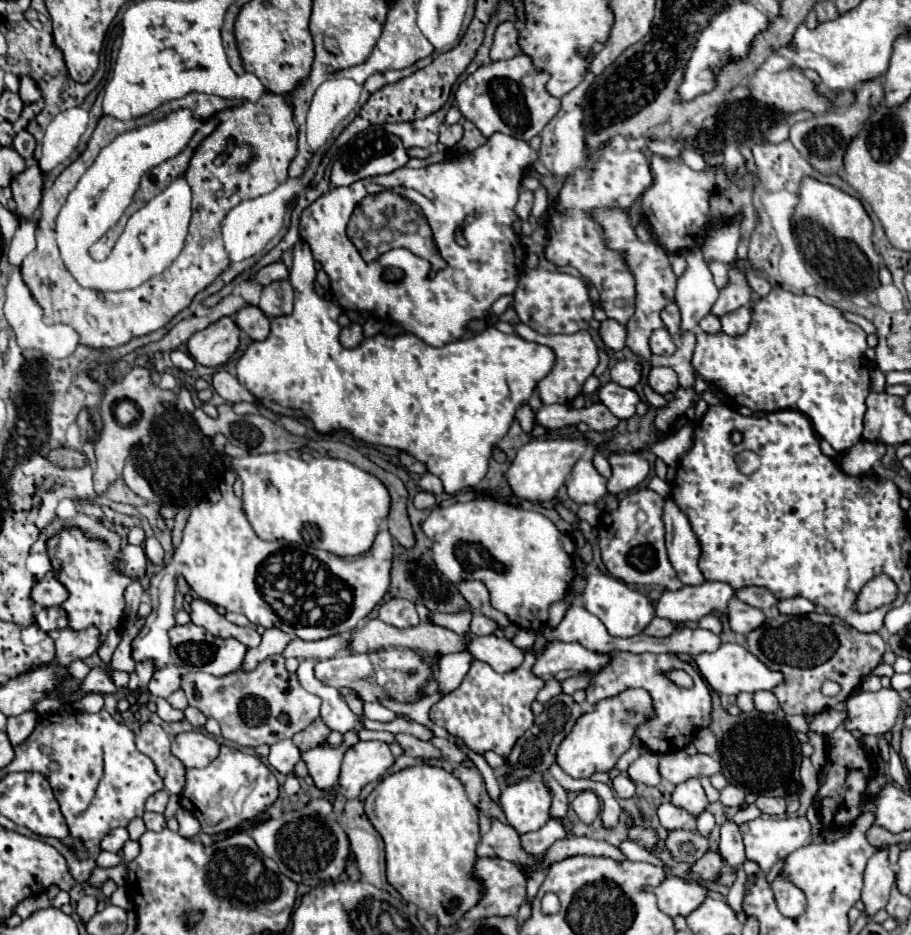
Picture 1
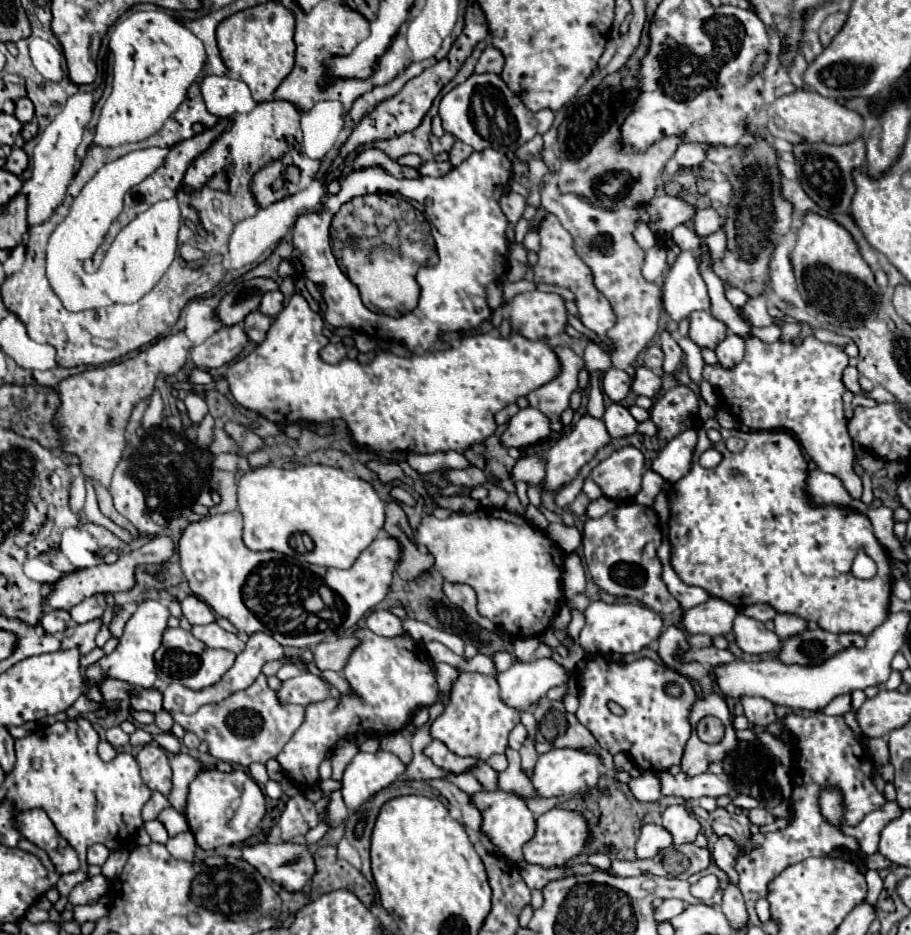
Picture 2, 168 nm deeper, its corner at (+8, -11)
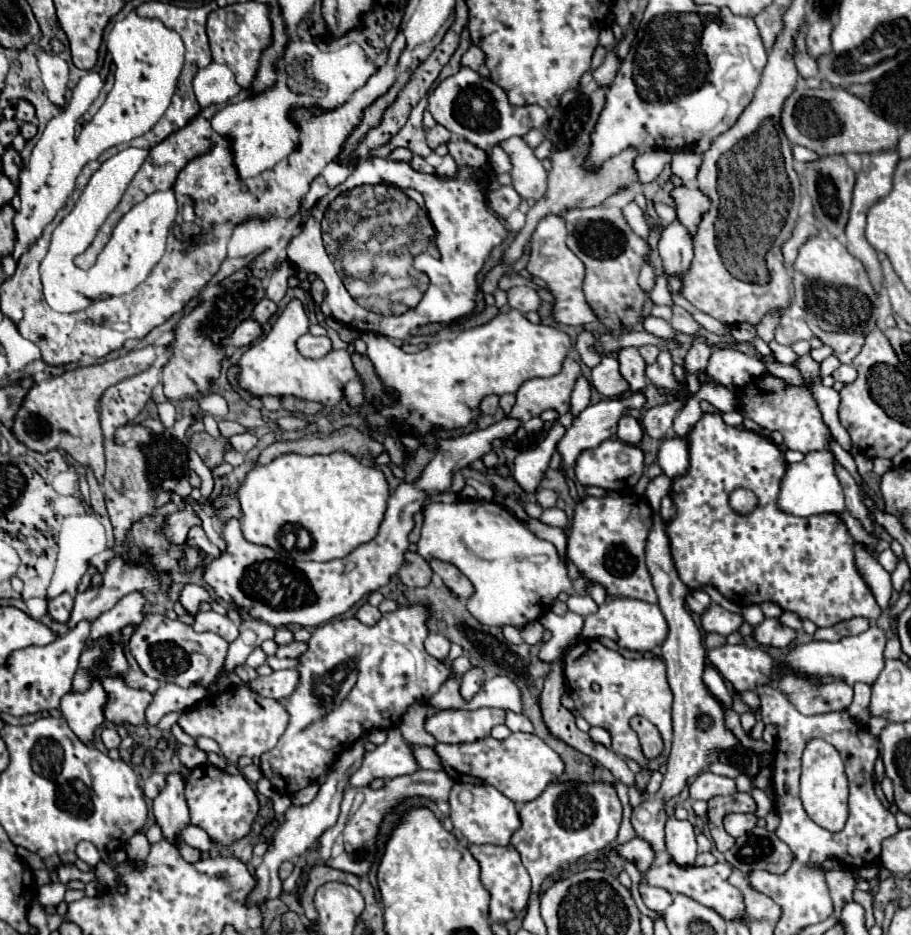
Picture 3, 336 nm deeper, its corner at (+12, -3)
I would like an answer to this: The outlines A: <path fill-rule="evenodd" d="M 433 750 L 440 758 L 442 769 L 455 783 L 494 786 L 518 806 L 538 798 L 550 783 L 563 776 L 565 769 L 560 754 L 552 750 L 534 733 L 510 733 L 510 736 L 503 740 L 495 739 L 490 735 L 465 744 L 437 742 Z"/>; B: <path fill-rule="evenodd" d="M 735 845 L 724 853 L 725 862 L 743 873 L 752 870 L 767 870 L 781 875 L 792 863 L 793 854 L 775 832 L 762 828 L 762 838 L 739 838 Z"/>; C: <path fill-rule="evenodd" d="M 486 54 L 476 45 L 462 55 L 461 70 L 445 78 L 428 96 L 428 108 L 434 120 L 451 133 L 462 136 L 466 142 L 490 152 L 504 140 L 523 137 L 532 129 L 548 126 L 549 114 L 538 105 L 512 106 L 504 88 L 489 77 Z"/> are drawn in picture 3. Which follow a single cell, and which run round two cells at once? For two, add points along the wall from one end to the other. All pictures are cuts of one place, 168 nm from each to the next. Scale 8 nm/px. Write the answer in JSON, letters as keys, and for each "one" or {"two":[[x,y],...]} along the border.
{"A":"one","B":"one","C":{"two":[[461,67],[471,67],[481,75],[488,77]]}}

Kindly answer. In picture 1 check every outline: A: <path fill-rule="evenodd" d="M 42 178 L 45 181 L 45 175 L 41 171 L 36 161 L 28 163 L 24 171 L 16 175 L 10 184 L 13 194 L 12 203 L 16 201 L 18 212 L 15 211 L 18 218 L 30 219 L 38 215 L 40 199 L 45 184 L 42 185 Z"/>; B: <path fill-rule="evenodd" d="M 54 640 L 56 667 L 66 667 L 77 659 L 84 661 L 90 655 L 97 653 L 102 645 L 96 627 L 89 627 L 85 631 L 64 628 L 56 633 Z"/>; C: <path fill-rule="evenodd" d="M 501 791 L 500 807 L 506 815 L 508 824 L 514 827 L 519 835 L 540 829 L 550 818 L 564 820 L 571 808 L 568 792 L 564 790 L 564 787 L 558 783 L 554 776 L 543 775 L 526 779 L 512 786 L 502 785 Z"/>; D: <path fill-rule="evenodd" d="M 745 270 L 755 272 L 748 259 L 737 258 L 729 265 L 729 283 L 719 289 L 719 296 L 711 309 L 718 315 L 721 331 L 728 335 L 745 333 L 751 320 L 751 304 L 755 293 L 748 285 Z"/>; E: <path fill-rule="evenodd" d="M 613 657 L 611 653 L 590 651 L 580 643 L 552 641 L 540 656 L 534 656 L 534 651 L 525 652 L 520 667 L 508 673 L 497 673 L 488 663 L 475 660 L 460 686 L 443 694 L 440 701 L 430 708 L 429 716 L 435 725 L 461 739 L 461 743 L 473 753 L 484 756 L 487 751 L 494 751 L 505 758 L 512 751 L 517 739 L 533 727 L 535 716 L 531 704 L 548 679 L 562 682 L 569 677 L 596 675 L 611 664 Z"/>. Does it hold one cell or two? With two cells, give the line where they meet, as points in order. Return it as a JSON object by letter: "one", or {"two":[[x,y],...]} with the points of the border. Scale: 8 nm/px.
{"A":"one","B":"one","C":{"two":[[539,777],[551,792],[551,805],[549,808],[549,815],[551,817]]},"D":{"two":[[749,307],[739,306],[734,310],[725,312],[719,318]]},"E":{"two":[[534,656],[531,670],[544,682]]}}

